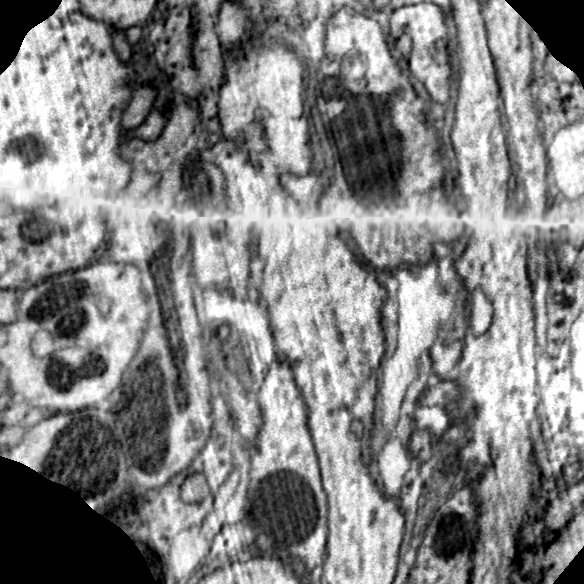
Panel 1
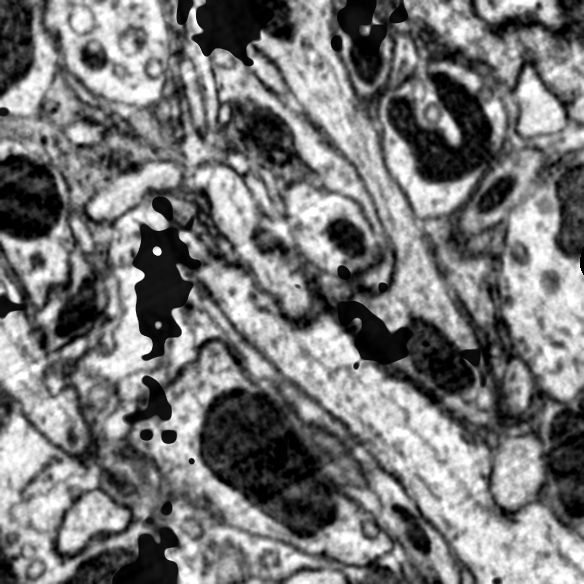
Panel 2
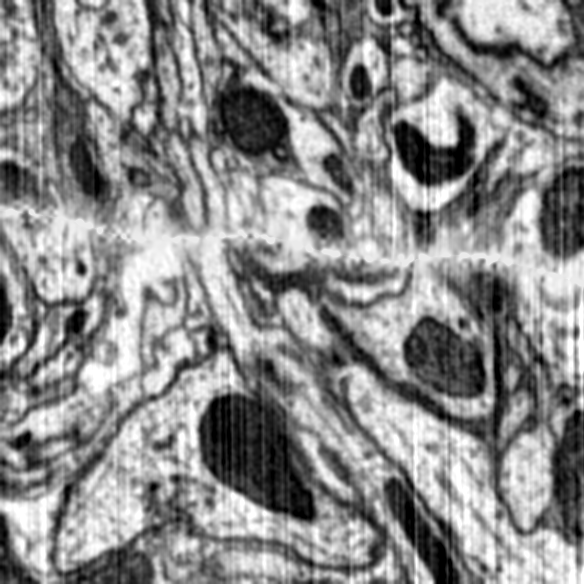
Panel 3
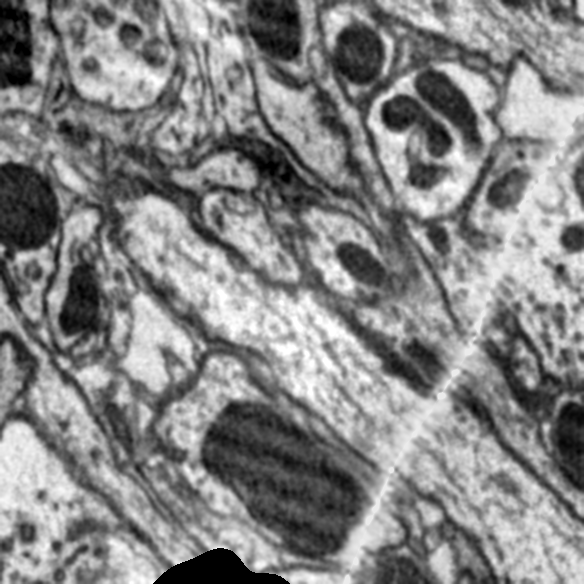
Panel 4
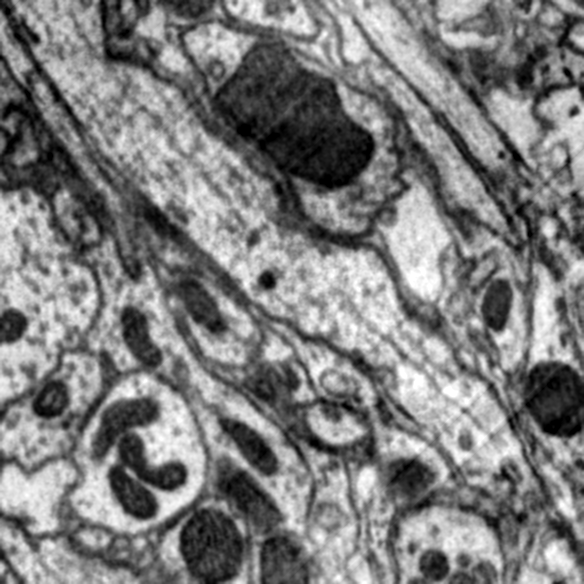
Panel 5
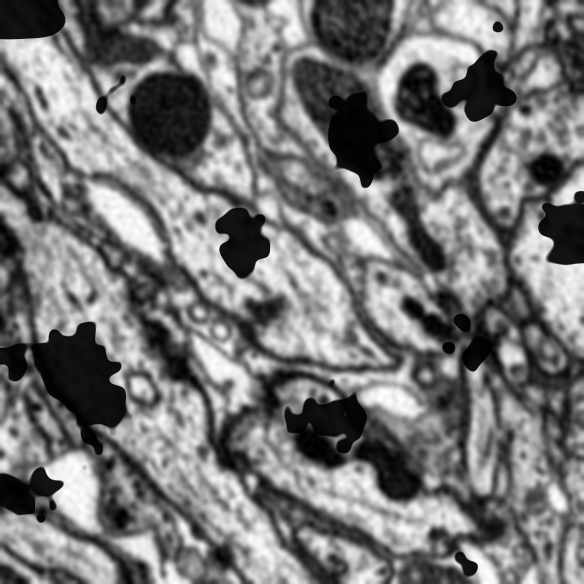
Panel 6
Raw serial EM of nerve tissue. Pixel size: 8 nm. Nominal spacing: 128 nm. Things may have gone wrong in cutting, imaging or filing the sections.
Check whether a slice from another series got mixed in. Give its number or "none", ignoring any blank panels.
none

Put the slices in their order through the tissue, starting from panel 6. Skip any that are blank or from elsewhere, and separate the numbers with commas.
6, 1, 5, 4, 2, 3

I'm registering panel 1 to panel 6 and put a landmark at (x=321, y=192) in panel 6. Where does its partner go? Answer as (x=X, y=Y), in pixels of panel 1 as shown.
(x=216, y=351)

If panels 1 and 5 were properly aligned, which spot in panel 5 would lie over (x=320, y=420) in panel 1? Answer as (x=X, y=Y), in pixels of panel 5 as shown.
(x=383, y=382)

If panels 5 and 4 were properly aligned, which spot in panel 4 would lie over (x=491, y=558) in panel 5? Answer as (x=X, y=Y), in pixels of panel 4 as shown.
(x=76, y=45)

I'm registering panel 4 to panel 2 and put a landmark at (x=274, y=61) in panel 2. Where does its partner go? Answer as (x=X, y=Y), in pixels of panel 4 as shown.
(x=270, y=70)

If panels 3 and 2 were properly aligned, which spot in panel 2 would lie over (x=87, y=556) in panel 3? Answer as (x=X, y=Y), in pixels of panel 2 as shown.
(x=78, y=555)

